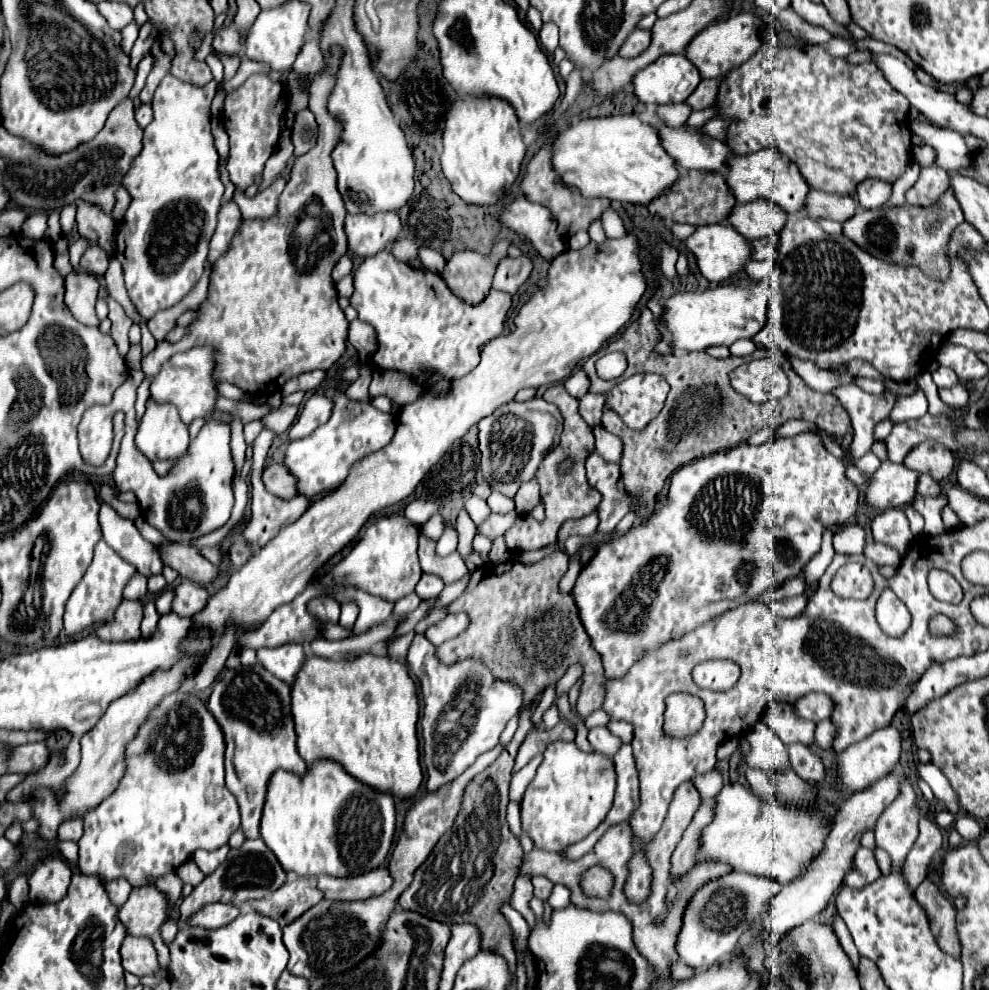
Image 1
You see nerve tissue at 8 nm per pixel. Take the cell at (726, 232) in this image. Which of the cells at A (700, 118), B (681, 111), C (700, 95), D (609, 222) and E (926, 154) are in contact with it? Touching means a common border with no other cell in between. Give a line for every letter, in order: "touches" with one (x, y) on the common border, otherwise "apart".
A: apart
B: apart
C: apart
D: apart
E: apart

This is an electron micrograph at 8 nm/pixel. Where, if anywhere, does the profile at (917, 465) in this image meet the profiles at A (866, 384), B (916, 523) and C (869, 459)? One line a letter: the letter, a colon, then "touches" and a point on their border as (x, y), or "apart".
A: apart
B: apart
C: apart

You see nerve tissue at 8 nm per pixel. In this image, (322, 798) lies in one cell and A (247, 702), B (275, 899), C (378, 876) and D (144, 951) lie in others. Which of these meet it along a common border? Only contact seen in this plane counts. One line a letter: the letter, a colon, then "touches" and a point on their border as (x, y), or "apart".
A: touches (267, 789)
B: touches (301, 875)
C: touches (351, 875)
D: apart

